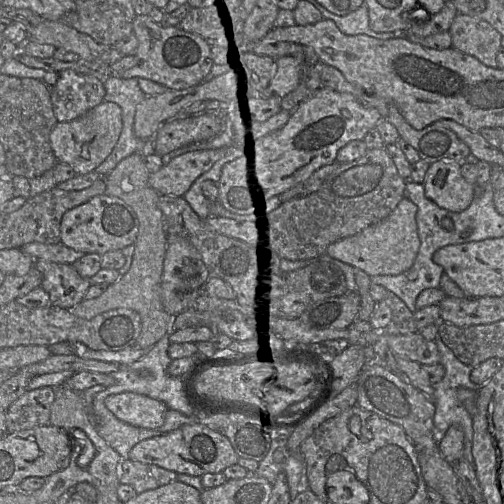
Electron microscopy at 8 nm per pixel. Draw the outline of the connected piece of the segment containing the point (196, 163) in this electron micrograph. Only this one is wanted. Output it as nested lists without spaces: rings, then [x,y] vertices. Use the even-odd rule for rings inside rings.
[[[221,149],[197,150],[176,156],[157,172],[150,174],[148,183],[159,195],[183,197],[193,182],[208,171],[224,152]]]

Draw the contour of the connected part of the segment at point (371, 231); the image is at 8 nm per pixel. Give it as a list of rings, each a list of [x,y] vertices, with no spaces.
[[[404,196],[387,217],[355,235],[331,243],[326,249],[326,254],[332,259],[363,270],[370,277],[400,274],[413,265],[419,250],[416,212],[417,206]]]

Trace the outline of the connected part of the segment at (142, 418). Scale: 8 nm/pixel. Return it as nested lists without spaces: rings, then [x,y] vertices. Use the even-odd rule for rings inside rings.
[[[133,392],[111,394],[104,403],[120,421],[144,429],[159,429],[168,411],[163,402]]]

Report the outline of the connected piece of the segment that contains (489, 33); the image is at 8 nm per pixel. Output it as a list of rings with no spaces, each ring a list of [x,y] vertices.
[[[457,14],[448,32],[451,47],[476,57],[486,66],[497,68],[497,51],[502,35],[487,21],[469,15]]]

